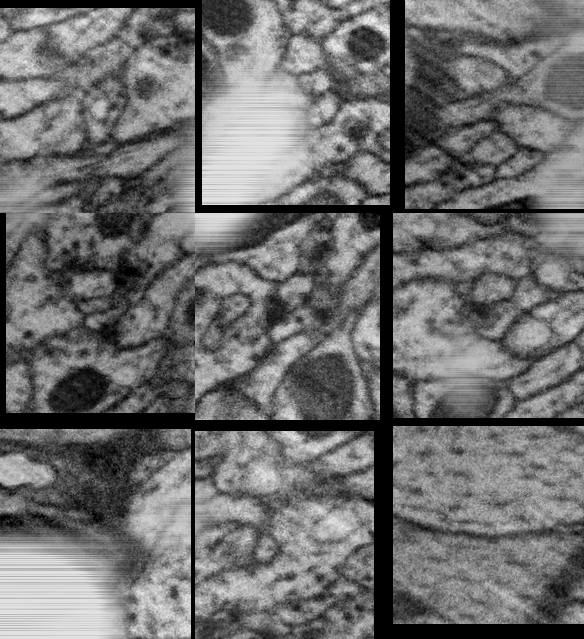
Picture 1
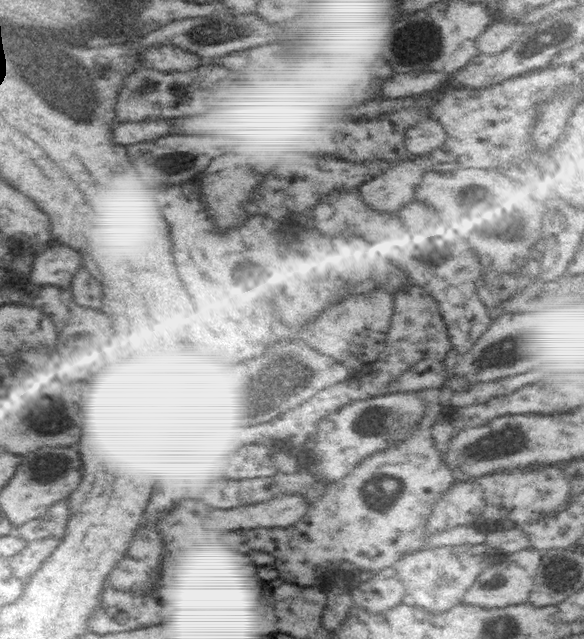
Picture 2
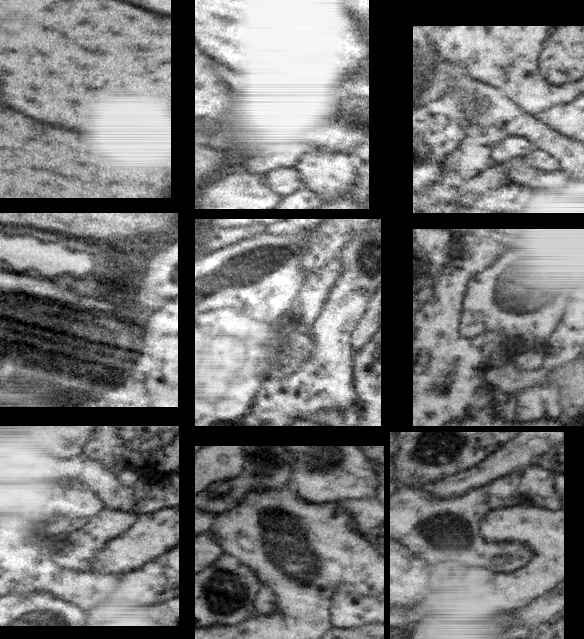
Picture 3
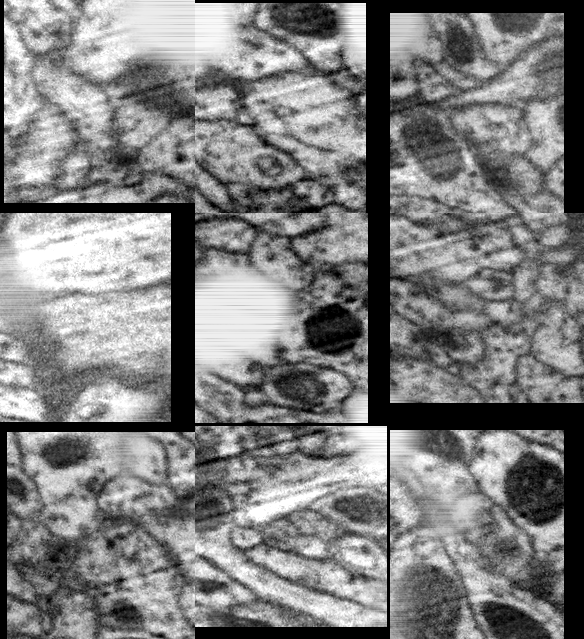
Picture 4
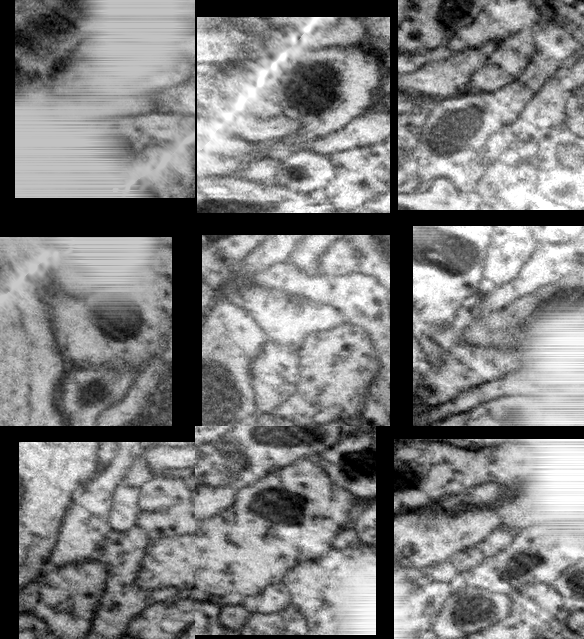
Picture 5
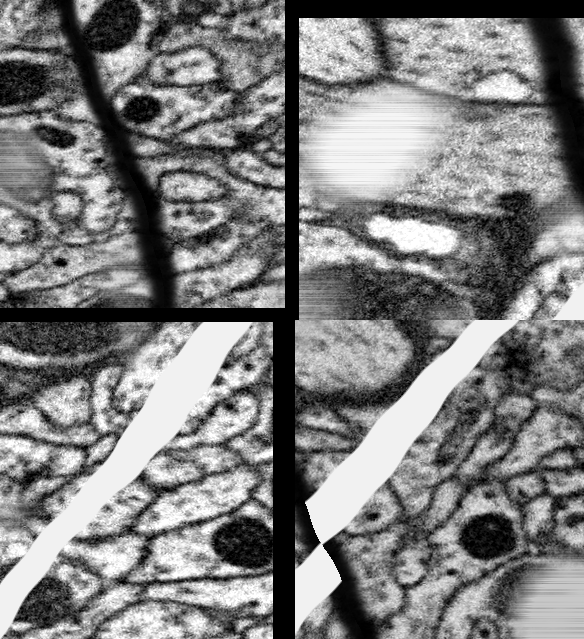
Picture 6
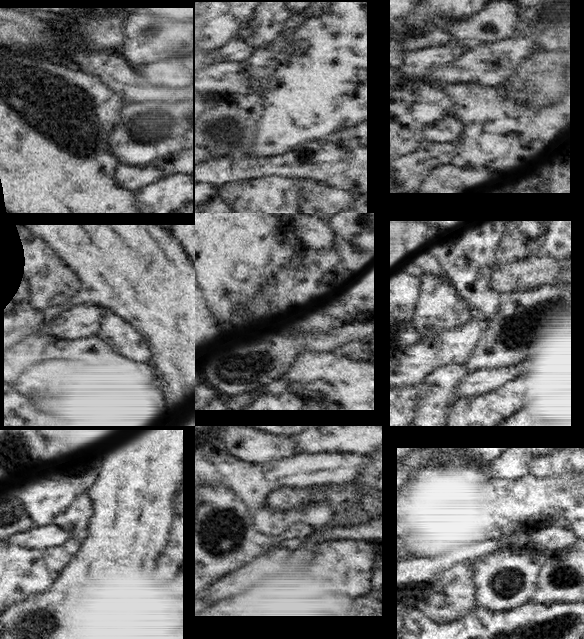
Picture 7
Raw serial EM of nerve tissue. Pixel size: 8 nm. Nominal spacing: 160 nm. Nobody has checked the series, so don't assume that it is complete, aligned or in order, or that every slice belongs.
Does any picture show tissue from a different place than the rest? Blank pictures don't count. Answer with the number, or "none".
none

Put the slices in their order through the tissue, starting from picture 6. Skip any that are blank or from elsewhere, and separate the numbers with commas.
6, 3, 1, 4, 5, 2, 7

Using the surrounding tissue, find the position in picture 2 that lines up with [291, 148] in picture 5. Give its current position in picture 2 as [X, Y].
[392, 111]

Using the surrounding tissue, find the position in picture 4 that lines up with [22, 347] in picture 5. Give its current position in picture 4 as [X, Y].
[34, 157]

